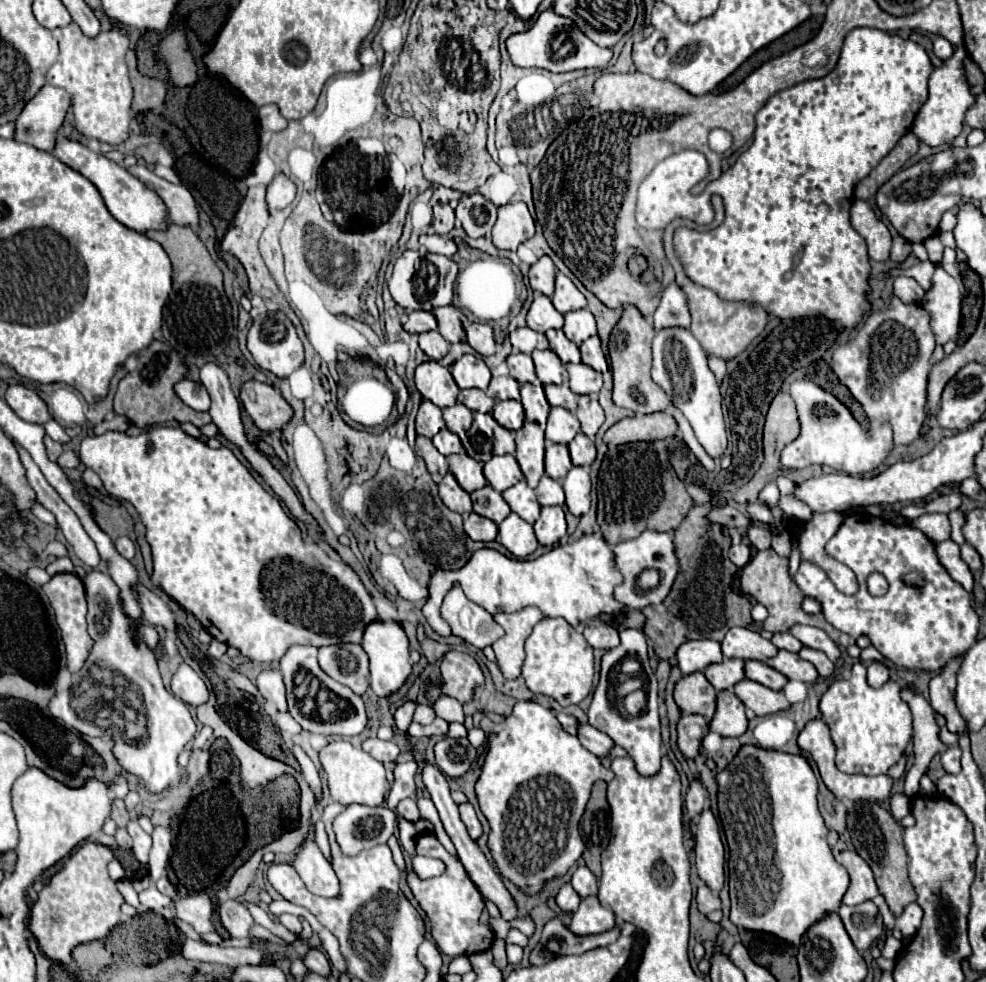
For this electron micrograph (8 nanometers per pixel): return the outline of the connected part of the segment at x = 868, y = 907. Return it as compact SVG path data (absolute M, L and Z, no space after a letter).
M863 902L859 906L841 904L839 916L859 952L871 948L871 944L883 934L883 918L873 902Z

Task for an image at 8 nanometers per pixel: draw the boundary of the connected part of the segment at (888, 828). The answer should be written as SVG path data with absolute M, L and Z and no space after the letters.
M859 800L859 802L853 802L847 810L847 830L851 836L853 848L875 872L879 892L885 896L891 912L901 914L901 910L909 902L915 902L915 898L917 898L915 890L907 878L907 852L905 852L905 844L903 844L901 826L891 816L891 812L885 810L879 802Z

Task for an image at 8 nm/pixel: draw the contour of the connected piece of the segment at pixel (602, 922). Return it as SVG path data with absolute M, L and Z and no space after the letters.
M587 896L581 900L579 910L573 914L571 932L575 934L599 934L615 926L615 914L611 908L603 906L597 896Z

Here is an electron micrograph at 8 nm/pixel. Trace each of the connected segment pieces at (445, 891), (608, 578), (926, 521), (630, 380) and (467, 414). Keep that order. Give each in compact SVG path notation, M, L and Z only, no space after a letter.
M419 836L417 854L435 856L443 860L447 866L441 876L435 876L429 880L419 880L413 870L407 870L407 882L413 890L413 896L417 898L419 906L425 910L427 918L433 924L433 940L437 942L437 948L451 958L489 950L493 944L493 932L487 926L479 924L483 900L481 900L481 894L475 890L473 882L467 878L463 864L457 858L453 858L435 836Z
M583 534L579 540L575 540L573 544L563 544L557 546L549 552L545 552L539 558L533 560L513 560L503 556L497 550L491 548L481 548L477 550L471 560L459 568L459 570L449 570L449 572L435 572L431 582L429 582L429 600L423 608L423 616L427 618L429 626L434 628L434 631L439 636L448 637L452 633L445 632L451 631L450 626L441 618L440 608L445 597L449 592L449 588L453 586L453 582L459 582L461 588L465 590L465 594L469 596L469 600L475 600L479 606L487 608L491 614L497 612L517 612L525 606L537 606L547 618L565 618L571 626L577 626L581 622L585 622L587 618L595 618L599 614L617 614L623 610L623 606L613 598L613 588L617 584L623 582L623 574L615 568L615 554L613 554L613 546L607 544L607 540L603 540L601 534Z
M921 514L911 522L913 528L919 528L933 544L939 544L943 540L949 540L951 536L951 526L947 514Z
M627 304L623 308L621 320L615 324L609 336L609 356L613 364L613 402L621 408L629 408L635 414L651 414L651 412L661 412L667 410L671 400L667 400L667 394L663 388L659 388L651 380L651 340L653 340L653 324L649 324L639 308L633 304Z
M455 404L455 406L449 406L449 408L445 408L443 410L443 418L445 418L445 422L447 422L447 428L451 430L451 432L455 432L462 442L462 445L465 448L469 446L469 438L467 438L467 428L471 426L471 422L473 422L473 414L471 414L471 410L467 408L467 406L463 406L463 404Z

